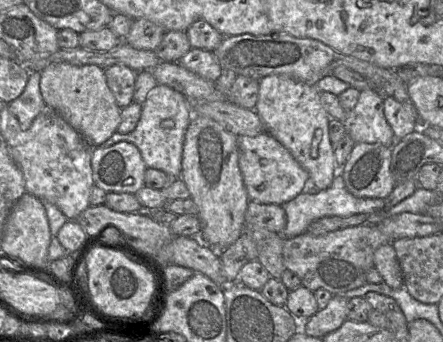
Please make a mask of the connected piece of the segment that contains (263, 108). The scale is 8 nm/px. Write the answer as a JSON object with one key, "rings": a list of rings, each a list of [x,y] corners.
{"rings":[[[269,75],[259,80],[259,94],[255,111],[266,132],[280,142],[294,159],[308,172],[321,190],[329,188],[338,176],[333,145],[329,138],[330,117],[324,109],[317,86],[311,86],[286,75]]]}

